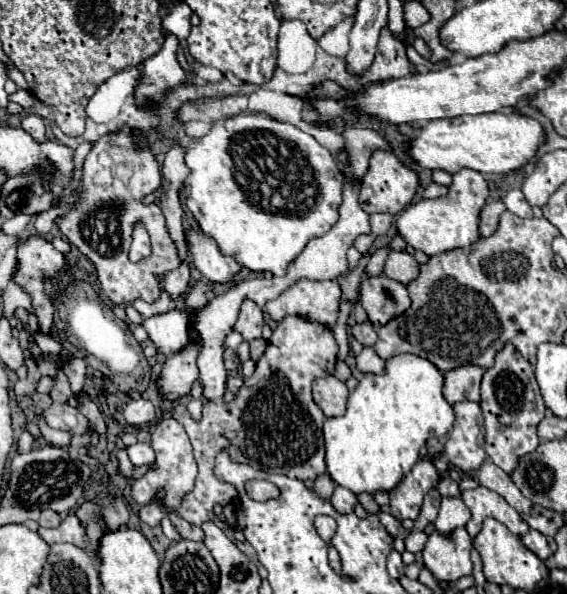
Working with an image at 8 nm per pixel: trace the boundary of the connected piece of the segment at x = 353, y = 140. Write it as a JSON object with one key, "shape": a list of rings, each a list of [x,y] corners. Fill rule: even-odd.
{"shape":[[[347,128],[343,132],[345,150],[349,154],[349,166],[343,168],[345,176],[363,176],[369,166],[369,158],[375,150],[393,150],[391,144],[377,134],[375,130],[359,130],[359,128]]]}

